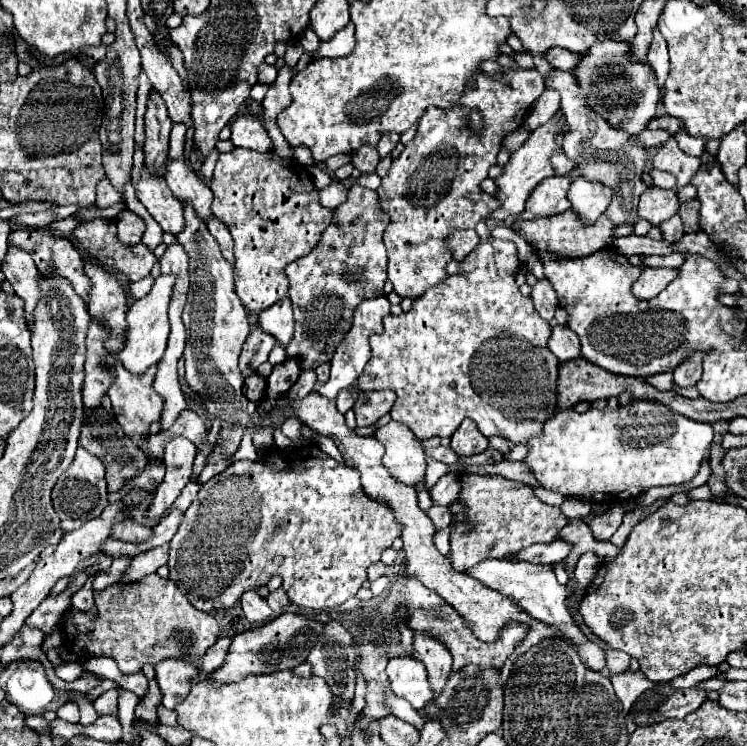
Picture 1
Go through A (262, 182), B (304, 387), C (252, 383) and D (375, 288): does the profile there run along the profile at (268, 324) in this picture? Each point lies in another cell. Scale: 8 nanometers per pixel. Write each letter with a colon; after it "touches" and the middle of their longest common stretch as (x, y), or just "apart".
A: touches (273, 304)
B: apart
C: apart
D: touches (293, 319)

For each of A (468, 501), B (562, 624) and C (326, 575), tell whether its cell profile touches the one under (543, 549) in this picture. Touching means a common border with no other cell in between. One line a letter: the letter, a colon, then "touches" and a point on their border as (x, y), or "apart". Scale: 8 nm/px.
A: touches (535, 544)
B: touches (534, 563)
C: apart

